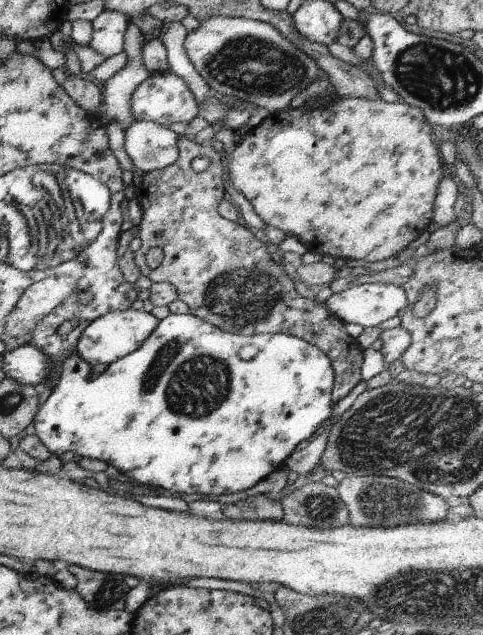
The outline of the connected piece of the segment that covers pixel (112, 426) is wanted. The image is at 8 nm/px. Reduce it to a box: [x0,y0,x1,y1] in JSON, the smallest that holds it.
[33,314,335,496]

